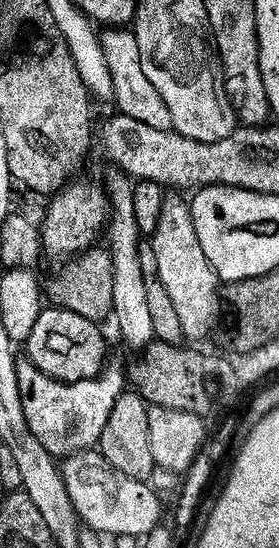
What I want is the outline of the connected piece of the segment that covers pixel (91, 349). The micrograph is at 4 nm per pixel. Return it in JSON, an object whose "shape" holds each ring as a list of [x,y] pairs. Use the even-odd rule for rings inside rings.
{"shape":[[[55,305],[43,307],[24,341],[25,357],[38,371],[58,382],[76,383],[95,378],[107,361],[106,342],[100,329],[97,323],[76,312]]]}

